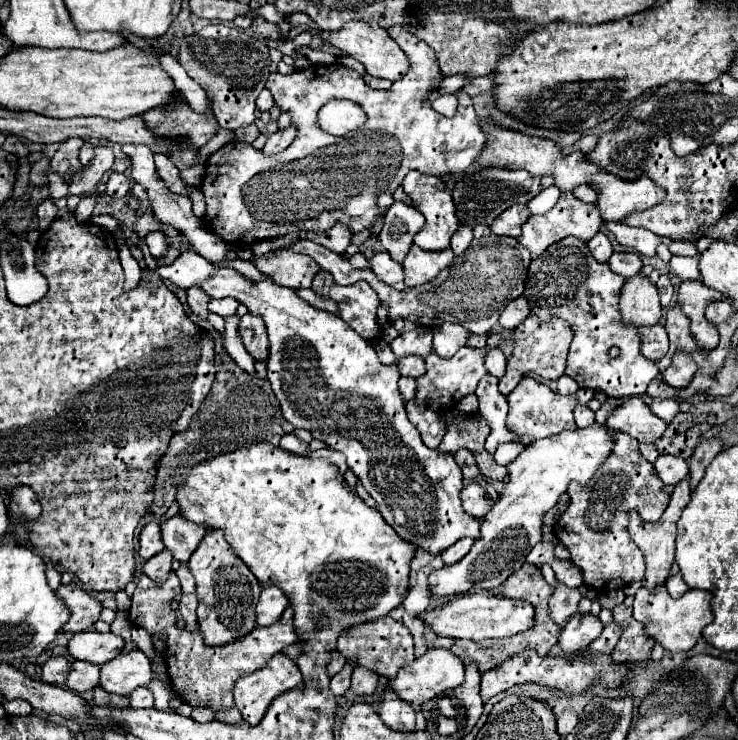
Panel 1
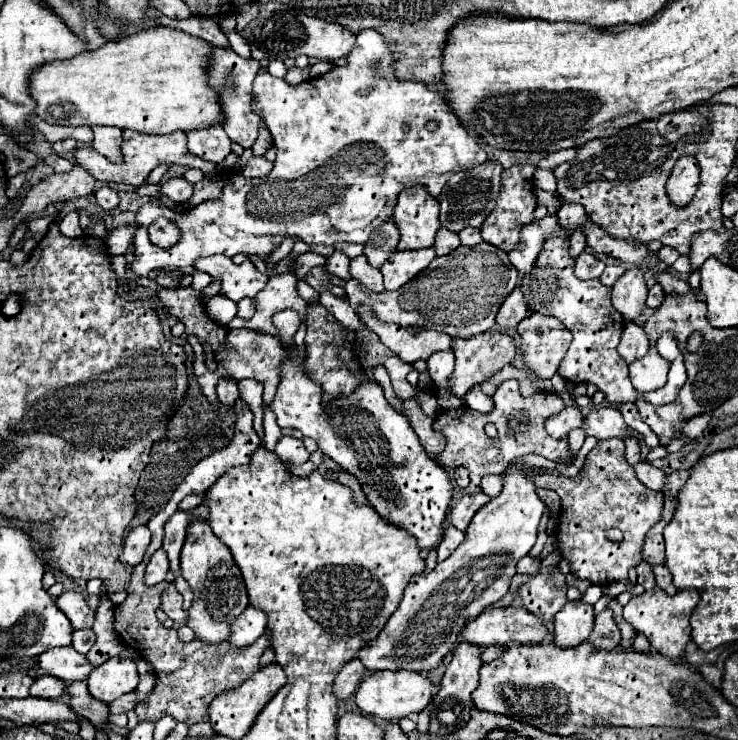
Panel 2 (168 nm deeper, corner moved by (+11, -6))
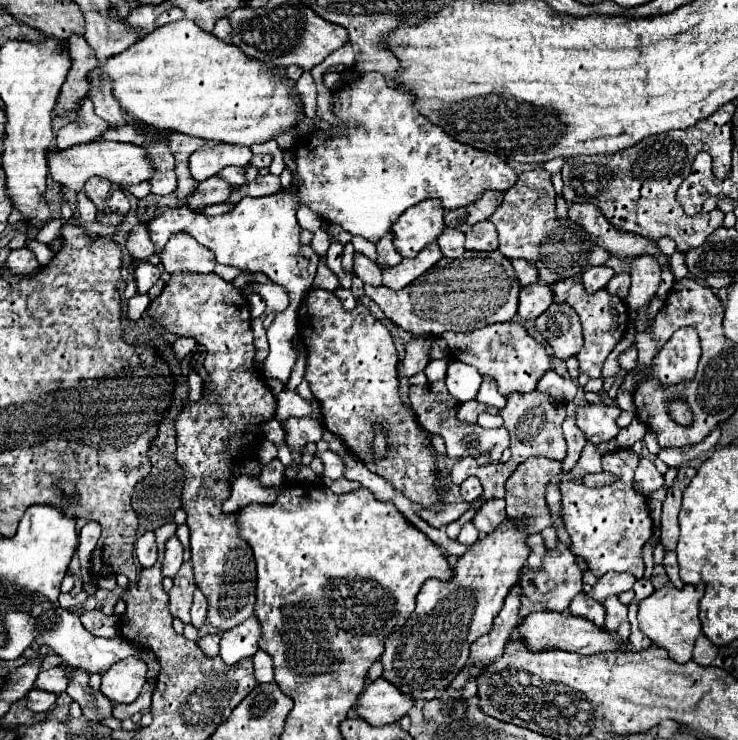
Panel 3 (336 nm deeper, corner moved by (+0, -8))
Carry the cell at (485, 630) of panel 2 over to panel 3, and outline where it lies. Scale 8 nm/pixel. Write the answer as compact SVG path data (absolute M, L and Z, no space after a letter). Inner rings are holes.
M549 610L533 612L515 628L517 628L519 640L533 652L565 650L565 652L577 652L577 654L597 654L597 652L623 648L619 638L615 638L615 636L607 634L605 630L593 626L585 618L575 618L571 614L561 614L561 612L549 612Z

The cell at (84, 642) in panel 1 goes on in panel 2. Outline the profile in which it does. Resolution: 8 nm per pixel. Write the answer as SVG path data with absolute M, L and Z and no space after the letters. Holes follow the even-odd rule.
M52 648L40 654L38 664L44 670L44 674L64 682L86 680L88 674L92 672L92 666L88 664L86 656L82 656L74 648Z

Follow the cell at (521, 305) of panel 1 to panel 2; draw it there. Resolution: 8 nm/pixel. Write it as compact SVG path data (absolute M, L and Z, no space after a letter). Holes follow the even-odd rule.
M516 286L512 290L512 294L504 300L504 304L500 306L498 310L498 316L496 316L496 324L500 328L514 328L518 326L524 318L528 316L528 306L526 306L526 300L524 300L524 294L520 292L520 288Z

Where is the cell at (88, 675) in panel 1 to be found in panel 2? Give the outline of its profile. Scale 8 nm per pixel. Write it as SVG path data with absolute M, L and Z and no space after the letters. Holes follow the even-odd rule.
M40 676L34 680L32 688L30 688L30 696L36 698L58 698L60 694L64 694L64 682L60 682L58 678L52 676Z

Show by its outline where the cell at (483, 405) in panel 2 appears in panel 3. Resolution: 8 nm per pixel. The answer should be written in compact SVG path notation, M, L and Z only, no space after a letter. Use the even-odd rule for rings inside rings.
M483 378L483 384L479 388L479 394L477 394L477 400L487 404L487 406L495 406L497 410L501 410L505 406L505 396L501 396L497 392L497 386L495 386L495 380L493 378Z

